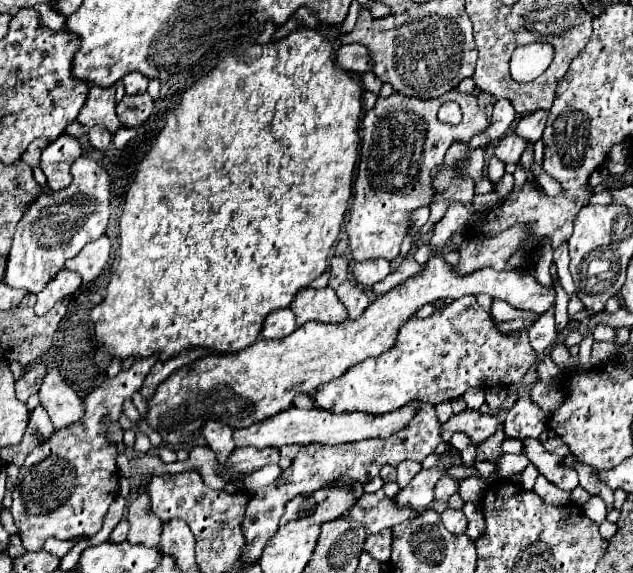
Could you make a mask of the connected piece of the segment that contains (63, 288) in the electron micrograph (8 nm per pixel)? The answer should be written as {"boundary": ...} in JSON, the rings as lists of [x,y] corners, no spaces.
{"boundary":[[[62,269],[56,273],[56,277],[44,287],[44,291],[40,291],[36,297],[36,315],[44,315],[52,309],[52,305],[60,299],[64,299],[66,295],[72,295],[78,287],[80,287],[82,279],[80,275],[76,275],[76,271],[68,271],[68,269]]]}

